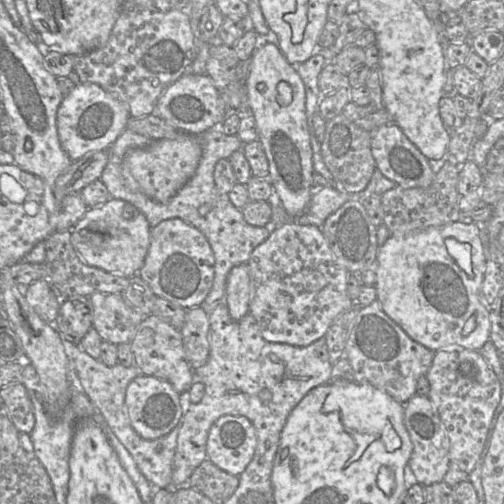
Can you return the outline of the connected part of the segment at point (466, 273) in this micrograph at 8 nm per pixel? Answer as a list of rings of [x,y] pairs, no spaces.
[[[456,221],[442,227],[431,227],[418,232],[391,234],[386,242],[378,247],[376,262],[378,264],[375,271],[377,301],[380,303],[383,312],[401,327],[411,339],[433,352],[442,350],[447,346],[460,346],[467,350],[479,351],[483,345],[490,340],[488,306],[484,306],[479,300],[486,268],[486,249],[482,238],[482,232],[479,230],[479,226],[476,223]]]

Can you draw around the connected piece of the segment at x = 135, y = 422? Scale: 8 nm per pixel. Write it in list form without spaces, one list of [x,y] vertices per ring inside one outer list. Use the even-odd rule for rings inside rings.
[[[141,374],[134,378],[127,386],[125,405],[132,428],[140,437],[147,440],[168,434],[183,416],[179,393],[169,382],[154,376]]]

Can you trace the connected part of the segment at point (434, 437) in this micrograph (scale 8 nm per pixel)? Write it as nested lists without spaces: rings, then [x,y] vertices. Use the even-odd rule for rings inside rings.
[[[415,394],[404,404],[404,424],[413,444],[408,464],[417,482],[422,486],[429,486],[443,481],[450,466],[450,442],[438,411],[428,396]]]

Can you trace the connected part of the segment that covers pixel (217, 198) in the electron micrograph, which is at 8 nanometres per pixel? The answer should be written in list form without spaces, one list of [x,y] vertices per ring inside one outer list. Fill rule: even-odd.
[[[218,127],[211,128],[197,137],[202,149],[198,167],[188,182],[167,202],[155,202],[140,190],[133,190],[126,184],[122,175],[122,162],[125,154],[131,149],[144,148],[156,141],[127,128],[108,148],[108,163],[100,180],[107,188],[111,198],[126,201],[137,208],[146,217],[151,229],[163,220],[180,218],[205,235],[215,259],[213,285],[202,304],[202,308],[208,315],[225,298],[226,281],[230,270],[235,266],[245,264],[253,250],[263,243],[275,229],[269,233],[266,227],[252,226],[247,223],[241,210],[232,204],[229,196],[220,194],[216,188],[214,182],[215,165],[220,159],[229,159],[233,152],[243,148],[244,144],[238,136],[226,135]]]

